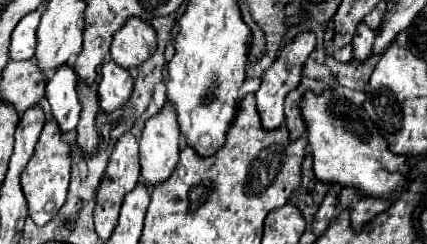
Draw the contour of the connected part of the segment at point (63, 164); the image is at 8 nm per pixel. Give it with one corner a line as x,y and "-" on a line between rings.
48,120
36,144
34,156
30,158
26,170
22,172
22,188
28,200
28,214
38,226
44,226
46,222
50,222
54,214
58,214
58,210
64,206
68,196
72,158
70,158
70,142
66,142
64,136
66,134
58,130
58,122

